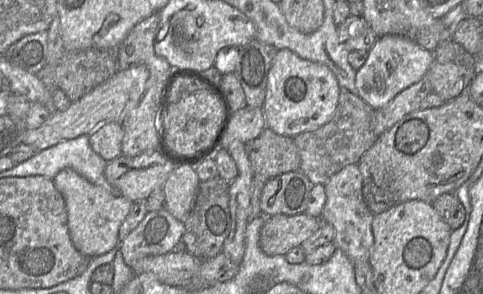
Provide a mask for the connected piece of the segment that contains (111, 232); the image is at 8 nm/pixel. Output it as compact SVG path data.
M71 168L62 169L53 183L65 200L68 231L75 248L88 257L101 256L114 249L118 244L119 229L133 202L125 196L115 197L102 187L91 184Z

